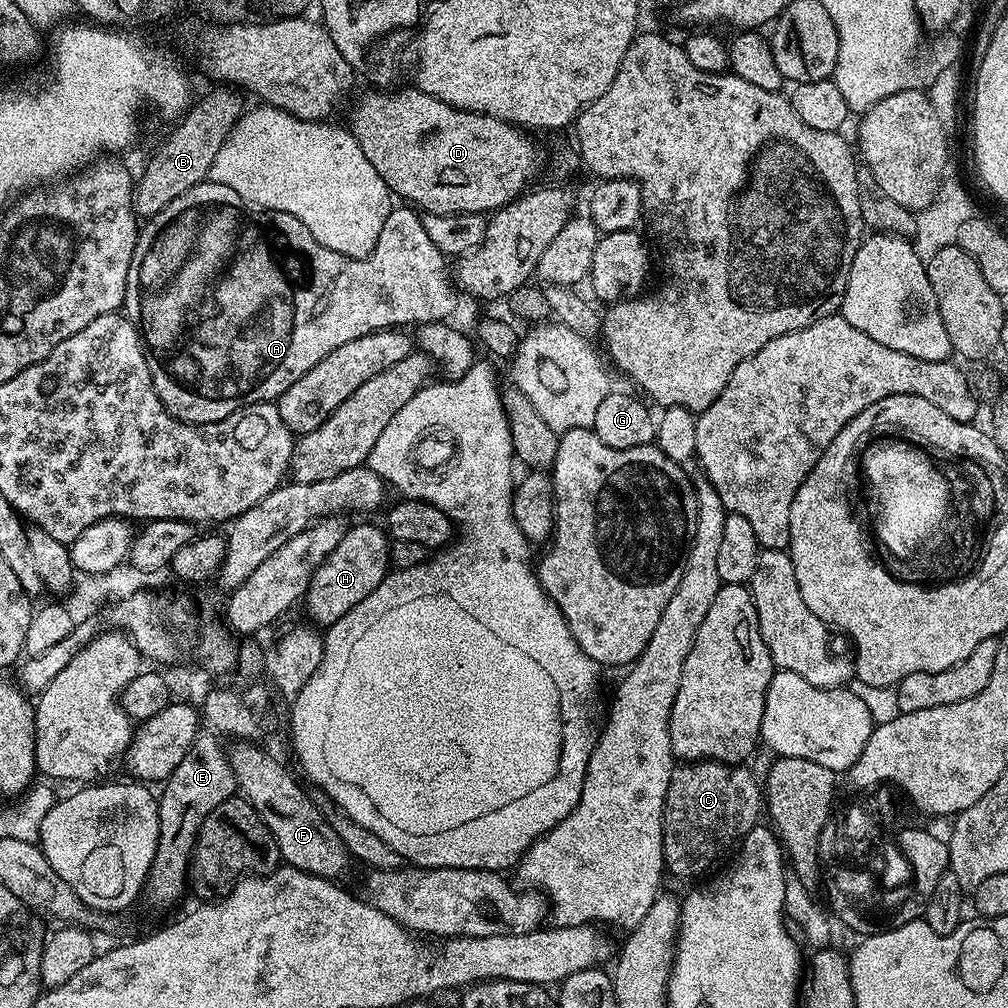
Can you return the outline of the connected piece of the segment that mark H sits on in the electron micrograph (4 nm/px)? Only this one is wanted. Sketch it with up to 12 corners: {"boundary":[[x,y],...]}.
{"boundary":[[353,523],[314,570],[302,604],[338,622],[390,571],[390,537]]}

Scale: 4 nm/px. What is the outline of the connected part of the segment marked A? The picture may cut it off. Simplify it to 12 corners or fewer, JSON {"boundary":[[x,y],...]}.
{"boundary":[[230,186],[139,229],[123,315],[213,424],[456,308],[421,213],[368,256]]}

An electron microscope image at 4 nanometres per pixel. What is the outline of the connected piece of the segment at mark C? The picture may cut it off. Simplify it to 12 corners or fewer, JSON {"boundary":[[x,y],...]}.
{"boundary":[[673,767],[664,867],[704,872],[762,816],[751,767]]}

